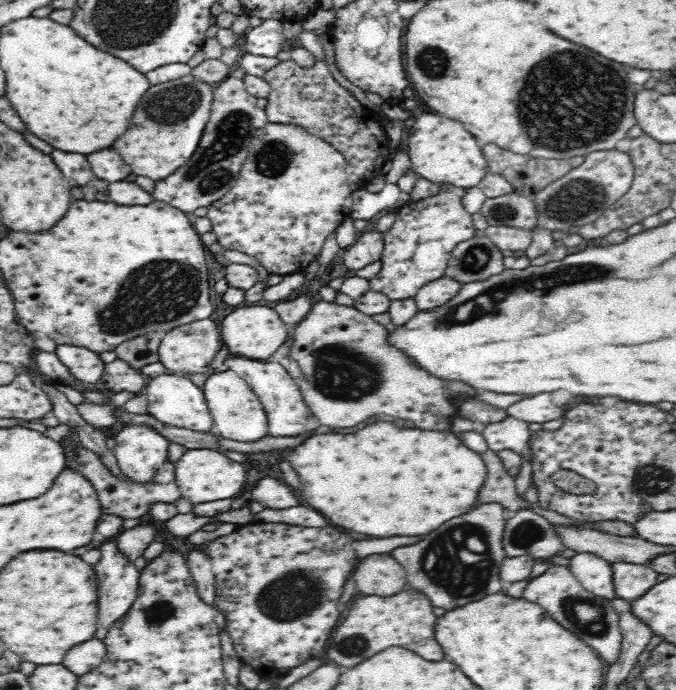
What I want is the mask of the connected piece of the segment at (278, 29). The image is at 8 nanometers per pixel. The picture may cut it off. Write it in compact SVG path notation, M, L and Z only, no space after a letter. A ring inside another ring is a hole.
M266 19L259 26L250 28L244 35L244 50L256 56L276 57L282 50L283 21Z

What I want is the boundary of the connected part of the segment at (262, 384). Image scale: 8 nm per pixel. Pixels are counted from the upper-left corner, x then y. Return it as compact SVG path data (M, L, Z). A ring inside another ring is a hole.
M228 354L225 364L236 374L239 374L260 399L267 414L268 432L272 436L300 436L310 433L320 425L320 421L306 405L300 387L290 373L279 362L270 360L252 360Z

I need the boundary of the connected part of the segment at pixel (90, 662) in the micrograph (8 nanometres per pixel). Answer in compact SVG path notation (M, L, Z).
M92 638L80 646L74 646L72 650L68 650L66 658L64 658L64 666L68 670L74 672L74 674L84 674L84 672L90 672L92 669L98 668L106 654L106 646L102 640L98 638Z

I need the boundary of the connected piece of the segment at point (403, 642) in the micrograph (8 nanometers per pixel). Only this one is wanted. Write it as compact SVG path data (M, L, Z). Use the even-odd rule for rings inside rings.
M416 590L394 594L388 598L364 596L358 598L348 608L348 616L336 626L326 654L338 666L350 668L386 650L388 646L404 646L426 660L440 662L444 658L444 652L434 638L434 624L436 624L436 616L432 614L432 606L428 598Z

